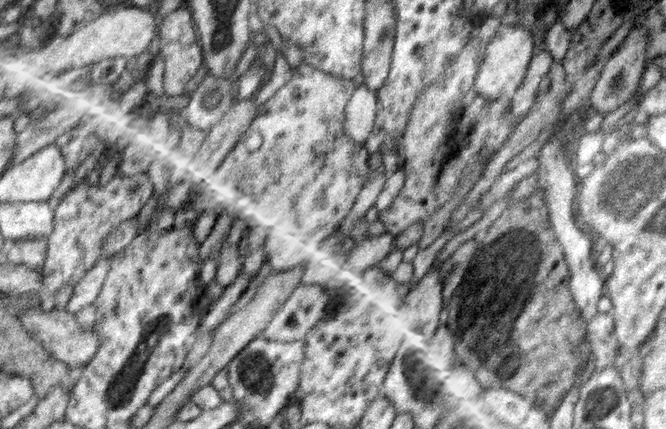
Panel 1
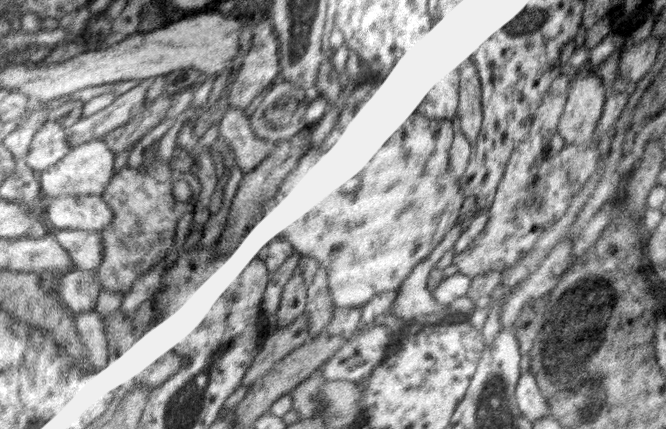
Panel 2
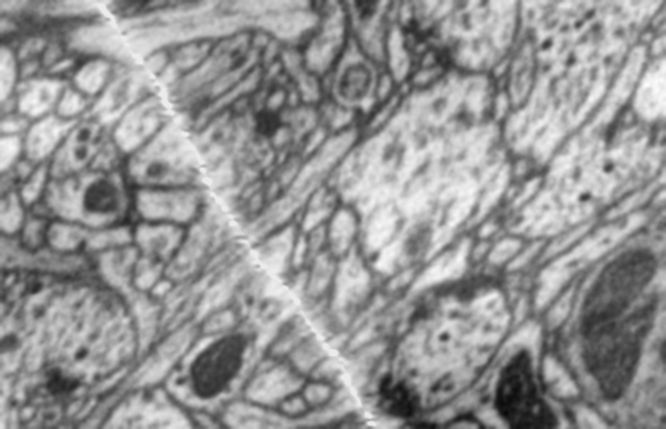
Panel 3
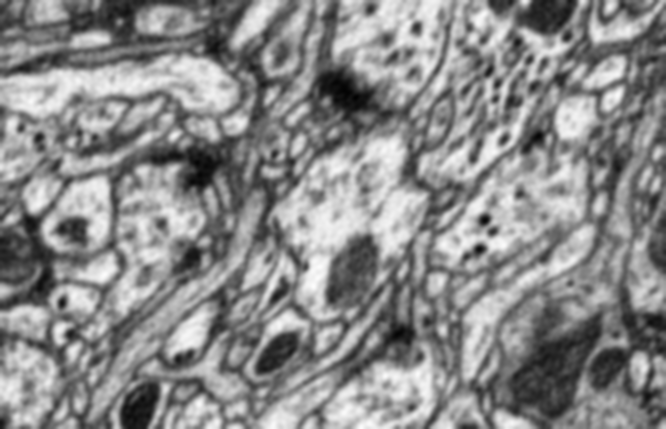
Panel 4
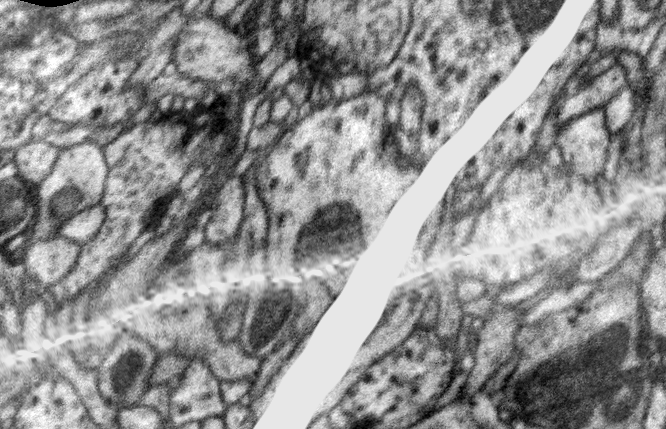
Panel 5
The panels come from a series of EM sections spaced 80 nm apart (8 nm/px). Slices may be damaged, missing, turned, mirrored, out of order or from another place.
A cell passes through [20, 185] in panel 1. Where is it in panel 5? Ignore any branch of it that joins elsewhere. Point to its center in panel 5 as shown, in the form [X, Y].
[74, 186]

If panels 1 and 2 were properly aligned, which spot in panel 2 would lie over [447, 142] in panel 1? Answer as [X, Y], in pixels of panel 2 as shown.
[528, 185]

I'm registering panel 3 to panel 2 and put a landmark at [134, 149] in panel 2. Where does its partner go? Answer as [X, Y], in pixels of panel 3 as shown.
[213, 117]

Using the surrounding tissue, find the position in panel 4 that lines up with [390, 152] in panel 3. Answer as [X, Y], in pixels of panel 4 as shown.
[311, 200]

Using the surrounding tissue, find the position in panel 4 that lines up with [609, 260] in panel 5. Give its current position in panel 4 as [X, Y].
[582, 253]

